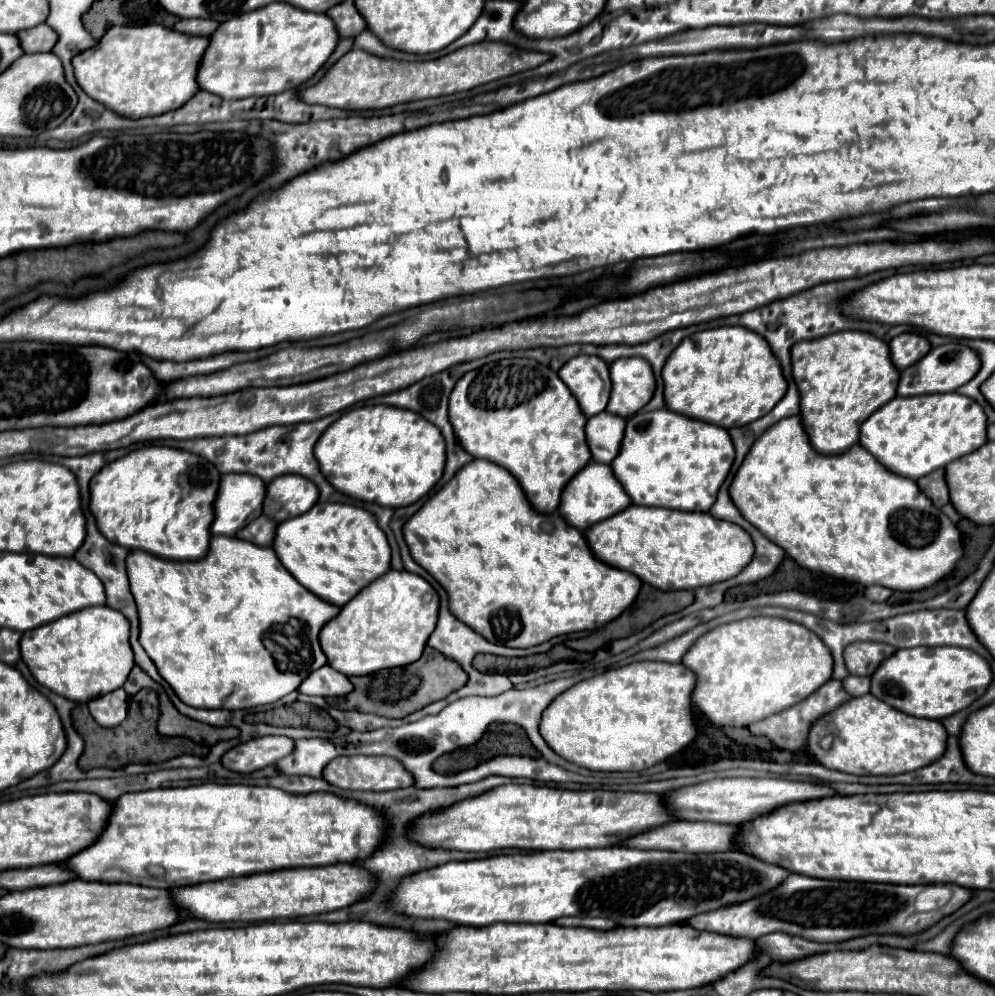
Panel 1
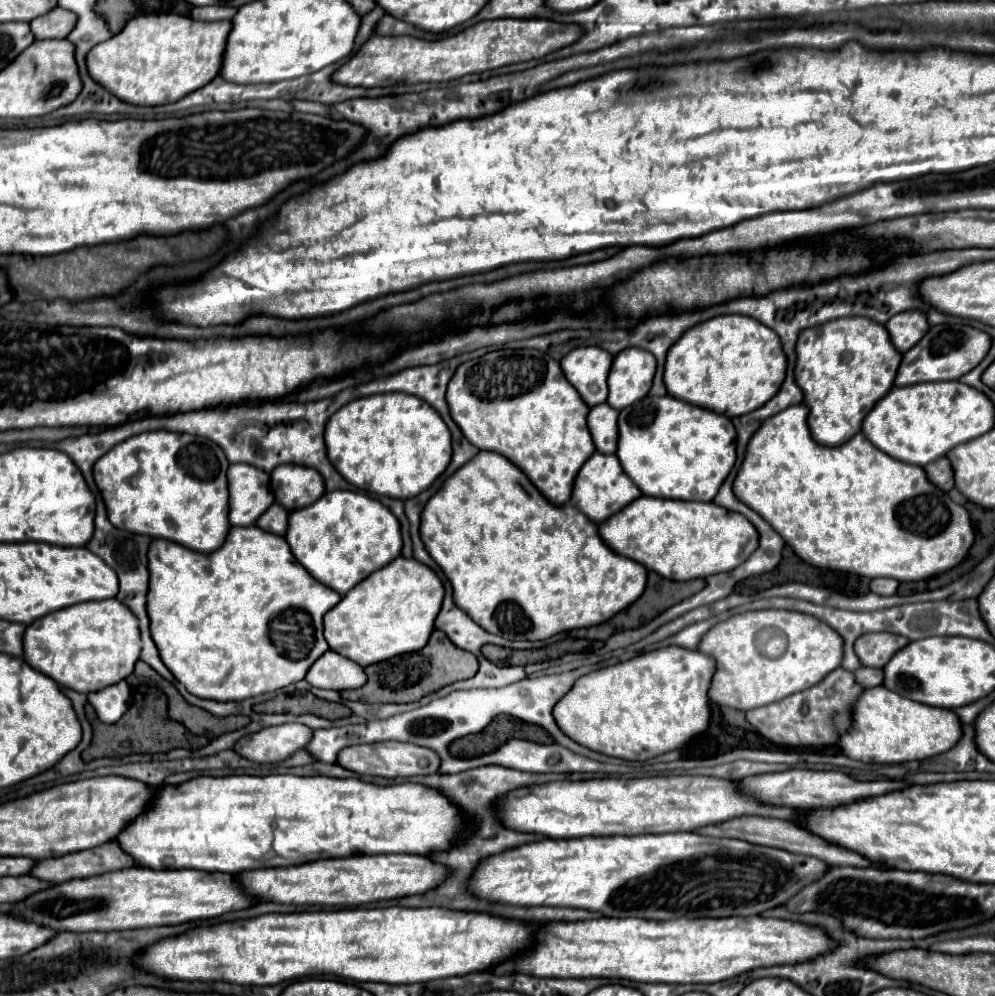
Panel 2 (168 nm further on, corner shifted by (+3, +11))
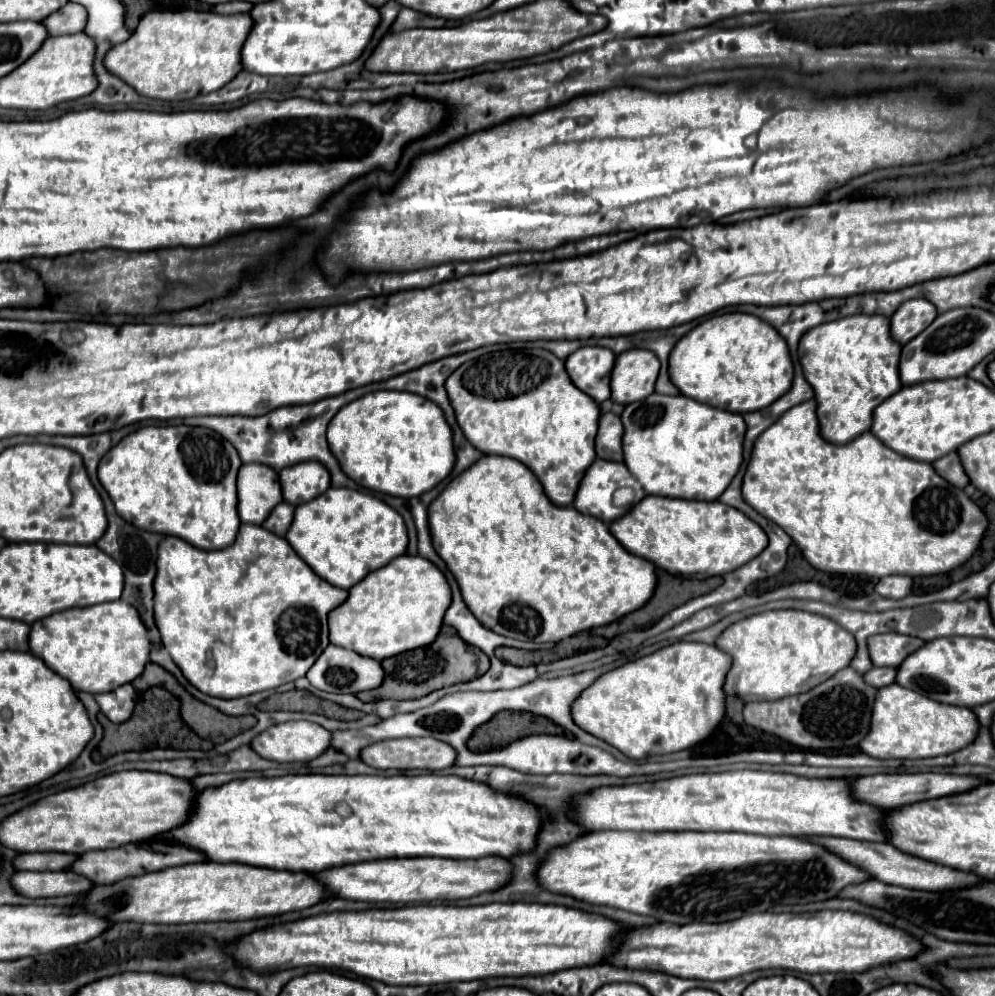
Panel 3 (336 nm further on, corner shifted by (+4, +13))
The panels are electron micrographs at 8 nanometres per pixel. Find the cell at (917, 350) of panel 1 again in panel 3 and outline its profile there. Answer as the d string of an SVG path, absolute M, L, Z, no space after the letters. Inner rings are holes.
M910 299L898 307L898 311L892 315L892 337L906 345L916 335L920 335L938 315L936 307L928 299Z

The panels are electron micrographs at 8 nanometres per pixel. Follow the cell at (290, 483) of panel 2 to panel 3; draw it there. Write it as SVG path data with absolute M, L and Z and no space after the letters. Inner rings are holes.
M304 461L280 471L284 501L292 505L306 503L330 487L330 471L318 461Z

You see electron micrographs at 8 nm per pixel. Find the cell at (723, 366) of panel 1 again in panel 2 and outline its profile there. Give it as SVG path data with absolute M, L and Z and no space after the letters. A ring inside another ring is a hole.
M719 315L687 329L669 349L665 361L667 393L691 405L739 417L765 405L785 379L787 359L775 331L747 315Z

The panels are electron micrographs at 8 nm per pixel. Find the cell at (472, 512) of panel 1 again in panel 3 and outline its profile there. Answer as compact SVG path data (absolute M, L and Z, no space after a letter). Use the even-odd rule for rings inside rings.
M484 455L480 461L476 461L468 471L464 471L460 477L456 477L448 489L432 503L430 509L430 531L432 531L432 541L434 541L434 549L438 551L438 555L446 561L448 569L454 573L462 597L466 601L466 605L470 607L470 611L476 615L476 619L496 631L498 635L506 635L512 639L520 639L520 641L534 641L534 643L546 643L546 641L562 641L566 637L572 637L580 631L588 631L592 627L600 627L600 625L608 625L612 621L618 621L620 617L640 609L654 593L656 587L656 567L636 555L630 555L620 543L618 539L614 539L614 535L610 533L608 525L602 523L600 519L594 519L590 515L582 515L576 513L574 507L556 507L544 493L542 485L538 483L536 475L524 465L518 463L516 459L510 457L498 457L498 455Z

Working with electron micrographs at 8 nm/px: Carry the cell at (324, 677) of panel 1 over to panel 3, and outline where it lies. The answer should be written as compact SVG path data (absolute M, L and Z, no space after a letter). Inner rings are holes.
M328 645L324 649L324 653L316 659L316 663L310 667L310 671L306 673L306 679L316 689L322 689L328 693L354 693L356 695L360 691L378 687L378 683L382 683L382 679L384 679L384 671L382 671L380 661L376 661L372 657L364 657L364 655L358 655L354 651L348 651L348 649L342 649L336 645Z

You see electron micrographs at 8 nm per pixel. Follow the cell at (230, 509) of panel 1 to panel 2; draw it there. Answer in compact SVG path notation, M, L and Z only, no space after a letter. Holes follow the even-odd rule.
M233 463L227 471L229 481L229 523L253 525L255 519L273 503L269 475L253 465Z

